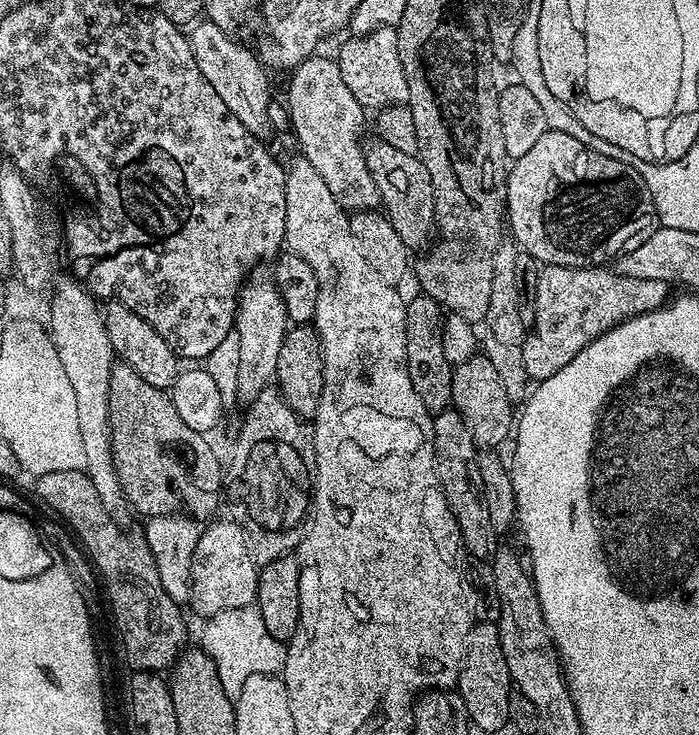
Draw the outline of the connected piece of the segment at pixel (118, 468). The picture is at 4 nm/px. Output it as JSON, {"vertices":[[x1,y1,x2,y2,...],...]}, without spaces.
{"vertices":[[123,362,113,363,110,374,108,430,112,439,114,470,129,509,141,512,144,518,171,516,179,509,176,507,184,503,183,511,197,522,217,515,220,500,222,504,222,460,220,464,211,442,204,437,207,435,199,428,191,428,165,389,150,386,146,378,138,378,135,370]]}

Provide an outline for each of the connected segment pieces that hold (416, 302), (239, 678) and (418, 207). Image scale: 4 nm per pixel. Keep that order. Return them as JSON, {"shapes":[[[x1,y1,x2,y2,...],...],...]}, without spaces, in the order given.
{"shapes":[[[416,294,406,304,406,362,410,382,414,382,414,390,418,390,418,398,433,414,443,412,452,402,453,364,446,358,446,350,442,348,444,341,445,309,434,298]],[[235,608,222,610,218,614,207,617,203,621,204,633,198,640,199,647,212,657,218,670,218,678,226,690,226,694,235,698,245,685,250,674,276,674,284,667,285,641,274,638,270,630,266,630,266,622,262,622,259,608]],[[379,138,373,141,372,145,369,143,365,147,364,157,368,160,374,186,378,186,383,211,394,230,398,230,398,238,406,242,409,250,427,249,433,243,434,233,437,231,436,199,434,182,430,182,430,170,426,170,419,155,402,154,402,150,394,150,394,146]]]}

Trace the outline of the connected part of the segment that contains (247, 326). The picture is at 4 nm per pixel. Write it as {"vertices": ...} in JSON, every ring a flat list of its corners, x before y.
{"vertices":[[249,279,240,289,234,321,236,392,244,402,251,402,254,398,258,398,260,391,275,381,278,350,282,350,282,342,290,327,286,306,275,283,271,279,256,279]]}

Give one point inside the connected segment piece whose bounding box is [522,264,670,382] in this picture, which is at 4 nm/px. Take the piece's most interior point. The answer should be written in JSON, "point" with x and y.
{"point":[574,306]}

